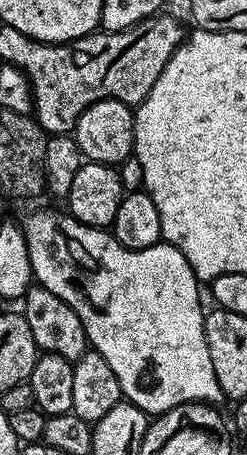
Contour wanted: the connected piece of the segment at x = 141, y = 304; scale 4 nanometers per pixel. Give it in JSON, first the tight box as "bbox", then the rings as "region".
{"bbox":[22,210,224,417],"region":[[[63,210],[60,211],[36,211],[33,215],[22,219],[26,245],[30,249],[32,278],[39,286],[50,289],[50,293],[54,293],[54,297],[62,297],[62,301],[66,301],[66,305],[70,305],[70,309],[74,309],[74,313],[78,313],[78,321],[82,321],[82,329],[86,329],[86,337],[91,350],[99,353],[106,360],[106,365],[110,365],[114,377],[118,377],[121,396],[138,409],[142,409],[149,417],[166,413],[183,403],[219,404],[224,399],[224,394],[218,385],[218,377],[214,377],[214,365],[210,361],[210,349],[206,345],[206,333],[204,332],[206,307],[200,304],[202,283],[197,279],[194,269],[190,269],[190,261],[186,261],[186,257],[182,257],[182,253],[178,253],[178,249],[174,249],[169,243],[163,241],[156,243],[150,249],[126,249],[113,237],[111,230],[91,227]]]}

